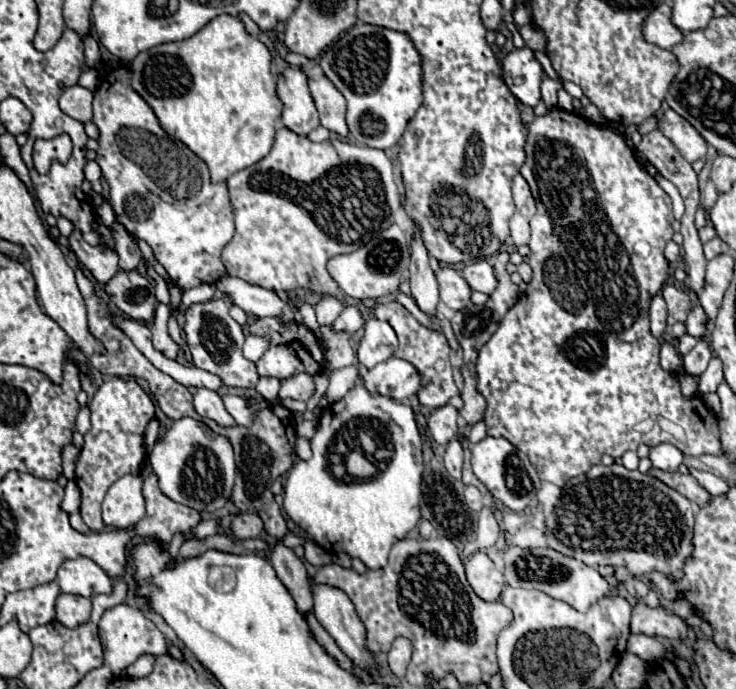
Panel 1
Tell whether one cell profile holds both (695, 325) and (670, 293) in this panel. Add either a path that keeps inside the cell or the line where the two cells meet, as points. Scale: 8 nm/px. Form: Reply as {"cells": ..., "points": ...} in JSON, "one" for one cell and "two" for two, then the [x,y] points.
{"cells":"two","points":[[684,322],[687,319],[687,316],[689,315],[689,312],[692,310],[694,304]]}

